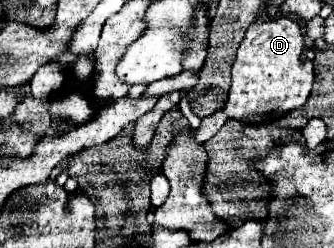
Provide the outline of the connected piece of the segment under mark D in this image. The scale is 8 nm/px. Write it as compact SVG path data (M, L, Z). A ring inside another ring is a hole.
M278 18L272 22L252 22L240 42L234 66L232 66L232 86L224 110L203 118L196 132L196 142L205 143L212 138L228 118L240 120L244 124L260 124L282 118L286 112L300 108L314 82L312 60L304 54L304 38L300 26L290 18Z

